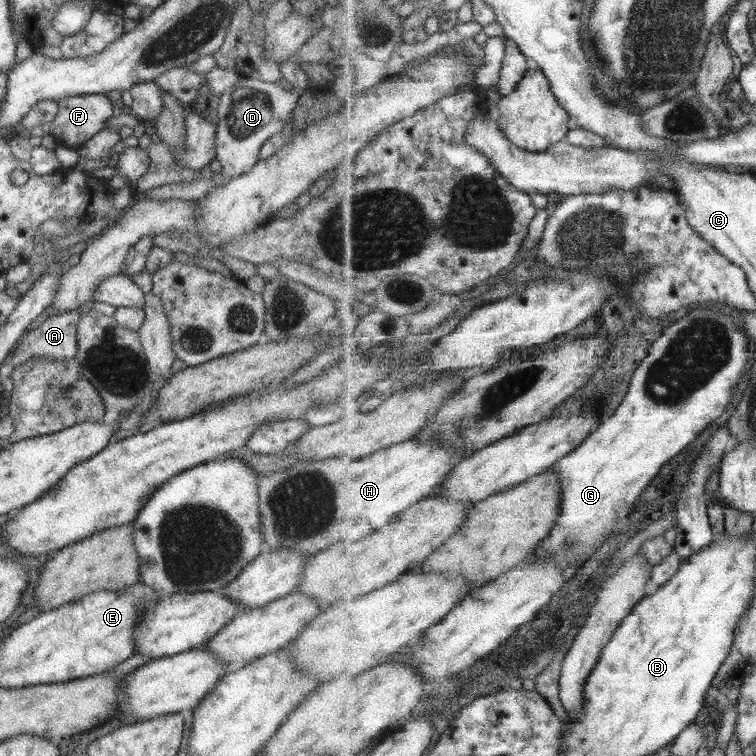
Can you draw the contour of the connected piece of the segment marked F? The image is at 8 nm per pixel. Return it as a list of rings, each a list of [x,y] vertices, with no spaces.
[[[85,94],[79,96],[67,96],[56,101],[58,111],[45,129],[51,133],[57,145],[67,148],[77,148],[102,129],[103,124],[112,115],[112,102],[106,94]]]

